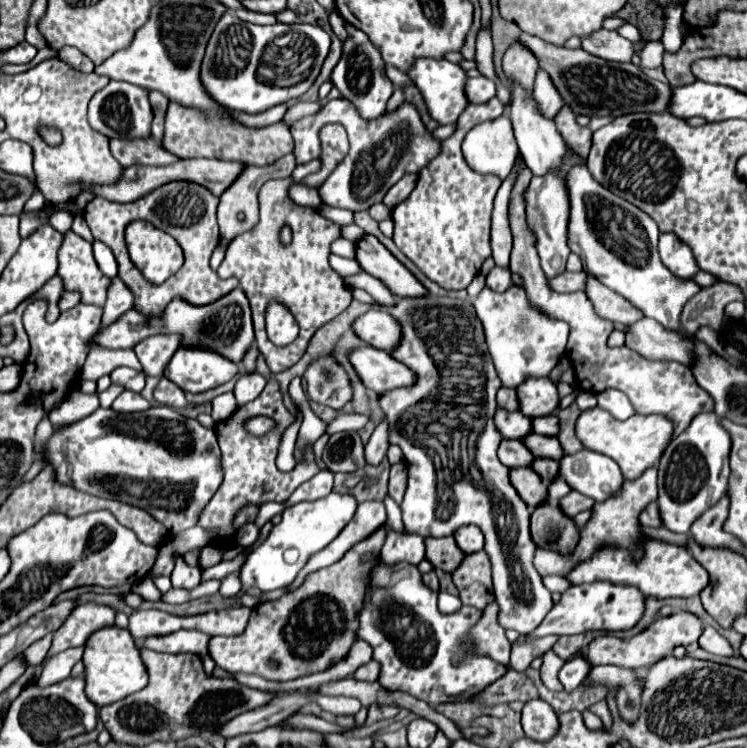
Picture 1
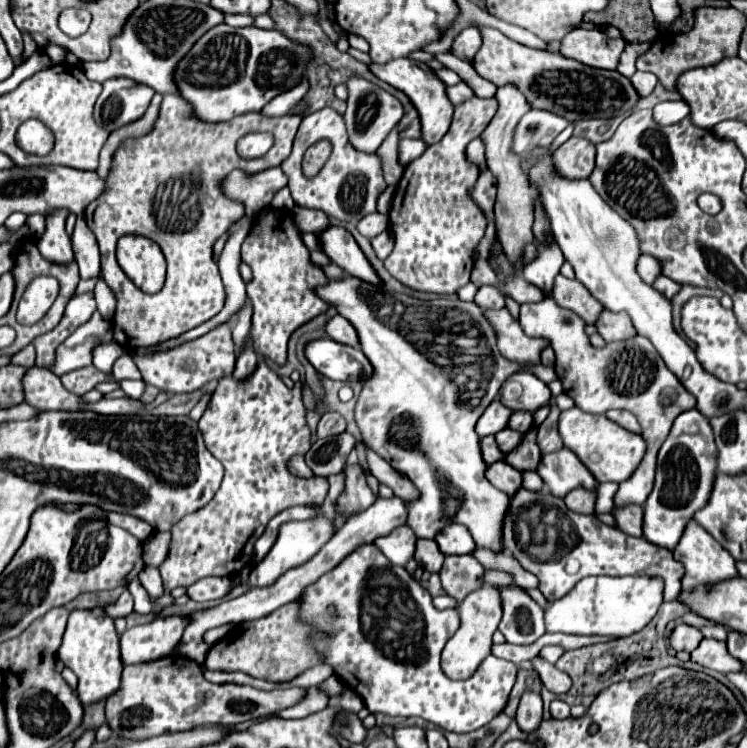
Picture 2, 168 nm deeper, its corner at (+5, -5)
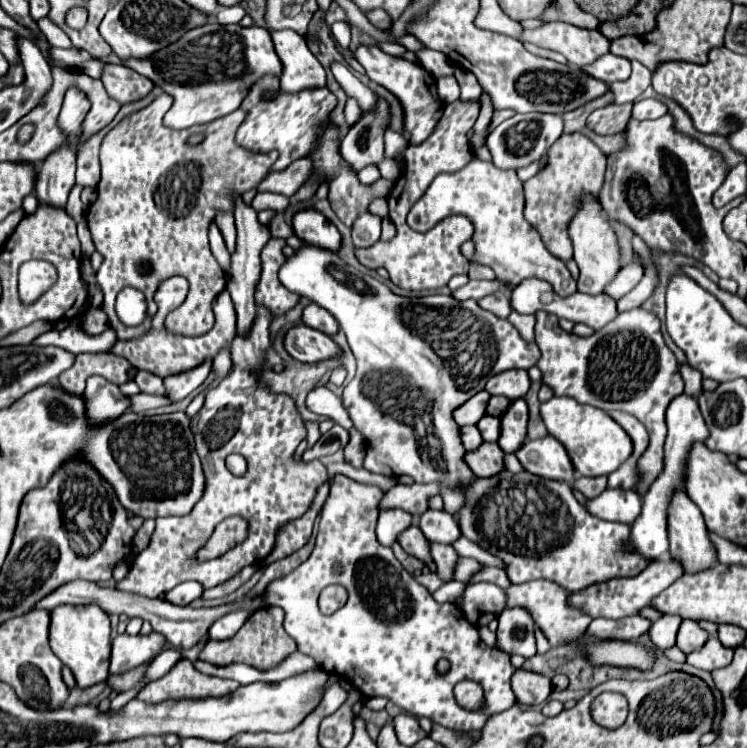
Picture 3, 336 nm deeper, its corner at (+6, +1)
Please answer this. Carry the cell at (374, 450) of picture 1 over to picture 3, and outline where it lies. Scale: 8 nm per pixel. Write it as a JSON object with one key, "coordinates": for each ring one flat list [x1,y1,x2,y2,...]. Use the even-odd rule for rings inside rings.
{"coordinates":[[335,475,331,479,331,491,327,497,329,501,325,501,321,511,319,535,311,557,289,575,269,583,267,605,277,605,285,611,285,631,295,639,301,653,313,657,323,671,343,677,365,699,385,697,403,711,415,717,429,717,433,723,439,723,447,729,479,731,491,715,513,707,515,697,511,689,511,677,517,669,511,665,509,655,499,649,485,647,477,627,467,623,463,611,455,603,437,603,431,593,405,571,405,567,395,559,393,551,377,541,375,523,381,495,383,491,379,487,357,483,345,475],[333,583,343,585,349,593,349,599,333,615,323,615,319,611,317,599,323,587],[439,659,447,659,451,663,451,671,439,673],[463,679,475,681,483,687,485,701,481,709,467,711,455,701,453,687]]}

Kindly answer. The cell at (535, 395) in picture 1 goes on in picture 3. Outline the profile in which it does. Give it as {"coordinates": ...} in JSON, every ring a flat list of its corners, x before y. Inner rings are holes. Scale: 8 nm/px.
{"coordinates":[[509,369,499,375,493,375,493,379,489,379,485,389,491,395,503,395,503,397,515,401,515,399,525,397,529,387,531,387,531,379,525,369]]}

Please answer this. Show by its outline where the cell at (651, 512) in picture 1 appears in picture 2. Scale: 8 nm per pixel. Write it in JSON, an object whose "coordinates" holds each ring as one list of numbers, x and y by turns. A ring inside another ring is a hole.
{"coordinates":[[626,505,622,509,612,509,610,513,612,513,618,529,622,529,624,533,628,533,632,537,642,537,644,509,640,505]]}

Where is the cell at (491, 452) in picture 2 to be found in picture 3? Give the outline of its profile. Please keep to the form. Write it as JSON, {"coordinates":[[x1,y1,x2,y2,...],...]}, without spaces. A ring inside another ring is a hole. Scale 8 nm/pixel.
{"coordinates":[[461,427,461,441,465,443,467,451,475,451,483,443,483,437,477,427]]}

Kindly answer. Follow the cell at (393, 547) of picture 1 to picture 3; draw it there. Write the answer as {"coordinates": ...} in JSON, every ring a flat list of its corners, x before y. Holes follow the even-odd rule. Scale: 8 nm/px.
{"coordinates":[[383,511,377,521,377,539,381,545,391,547,397,537,411,527,411,515,407,511]]}

